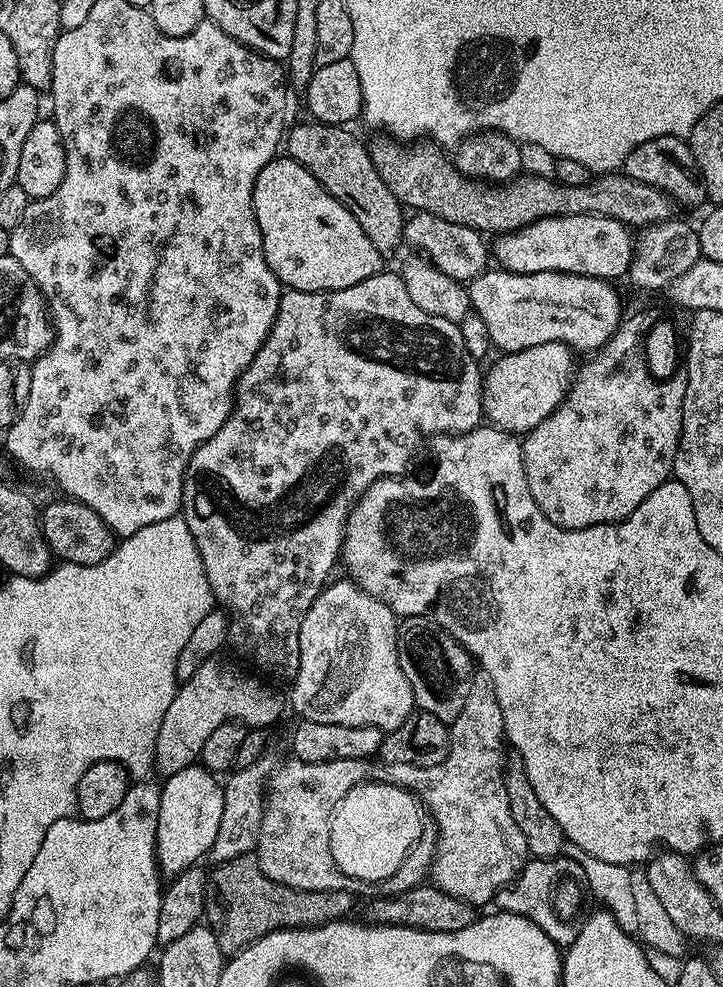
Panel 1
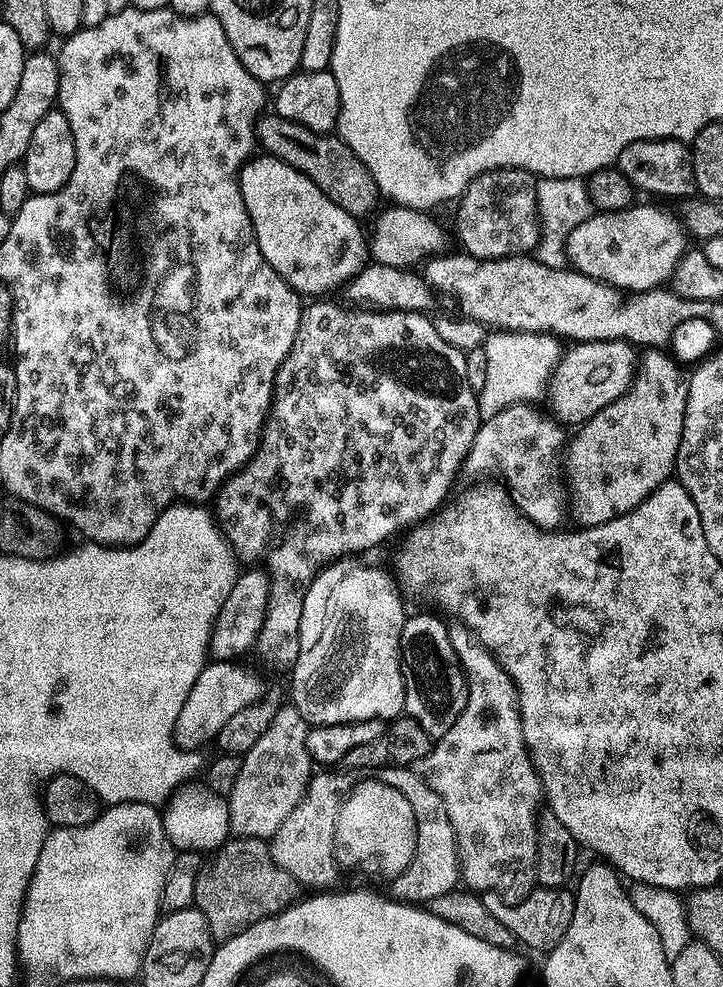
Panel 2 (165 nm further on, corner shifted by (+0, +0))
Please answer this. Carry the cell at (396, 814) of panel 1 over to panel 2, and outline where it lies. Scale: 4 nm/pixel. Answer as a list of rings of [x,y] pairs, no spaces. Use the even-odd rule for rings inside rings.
[[[378,778],[358,782],[340,805],[335,823],[336,861],[343,869],[366,868],[370,874],[398,878],[411,867],[416,856],[418,832],[410,802],[398,790]]]

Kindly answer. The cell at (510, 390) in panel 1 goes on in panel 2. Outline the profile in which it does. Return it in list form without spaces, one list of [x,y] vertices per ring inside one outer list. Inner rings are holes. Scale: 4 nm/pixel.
[[[586,340],[576,342],[561,355],[552,381],[548,384],[547,403],[552,403],[551,415],[561,425],[579,426],[598,410],[610,406],[632,384],[638,367],[638,352],[627,340]]]

